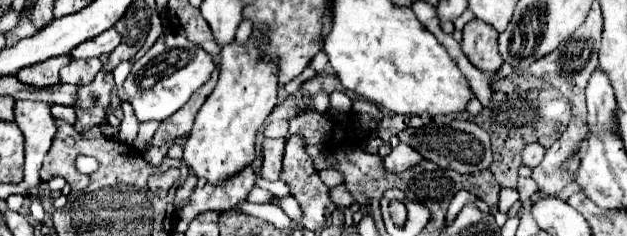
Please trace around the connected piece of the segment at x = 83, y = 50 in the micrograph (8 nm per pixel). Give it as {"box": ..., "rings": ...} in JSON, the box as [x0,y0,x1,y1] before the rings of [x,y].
{"box":[70,27,122,59],"rings":[[[114,27],[106,29],[106,33],[100,33],[94,39],[88,39],[86,43],[80,43],[78,49],[74,49],[70,53],[72,59],[80,59],[80,57],[100,57],[104,53],[112,53],[118,45],[120,45],[122,37],[118,35],[118,31]]]}

